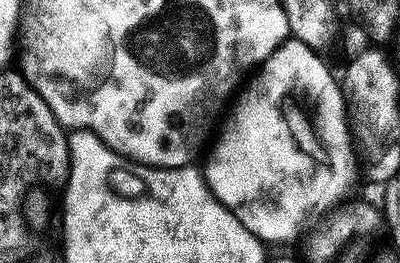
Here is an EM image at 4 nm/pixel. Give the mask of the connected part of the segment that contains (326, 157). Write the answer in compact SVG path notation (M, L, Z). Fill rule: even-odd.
M289 39L261 61L247 84L235 94L215 134L216 146L208 157L208 166L202 169L212 194L264 243L298 236L311 213L324 215L337 208L352 185L357 162L348 127L346 97L341 82L339 85L332 78L327 63L320 57L323 56L306 43Z

